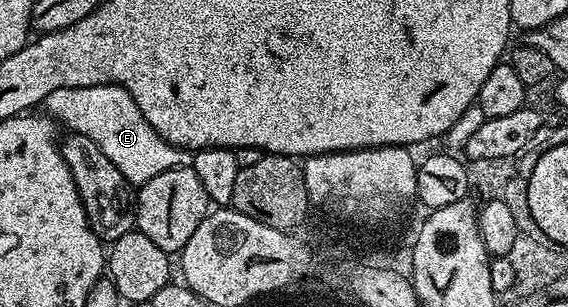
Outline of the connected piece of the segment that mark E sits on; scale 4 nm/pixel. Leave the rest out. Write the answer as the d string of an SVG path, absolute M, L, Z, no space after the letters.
M122 86L60 88L46 99L44 109L67 131L88 136L88 140L92 140L92 144L96 144L96 148L100 148L100 152L120 168L120 176L135 187L152 180L152 176L160 176L160 172L191 165L191 151L168 144L168 140L159 136L156 128L144 120L144 112L136 108L136 100L132 100Z

